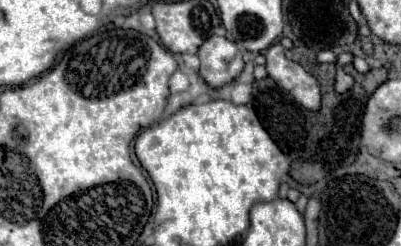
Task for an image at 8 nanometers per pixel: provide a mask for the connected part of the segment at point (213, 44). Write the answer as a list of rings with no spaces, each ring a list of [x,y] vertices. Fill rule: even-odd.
[[[210,36],[198,50],[200,58],[200,76],[212,86],[220,88],[230,84],[234,76],[230,74],[230,62],[238,54],[234,42],[224,36]]]

